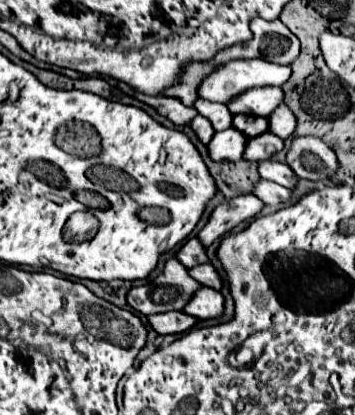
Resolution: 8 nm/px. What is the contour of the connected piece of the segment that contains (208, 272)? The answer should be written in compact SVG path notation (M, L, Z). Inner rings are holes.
M204 263L204 265L196 265L190 269L190 275L200 281L204 287L212 287L216 291L222 289L222 277L218 275L218 271L214 269L212 263Z

